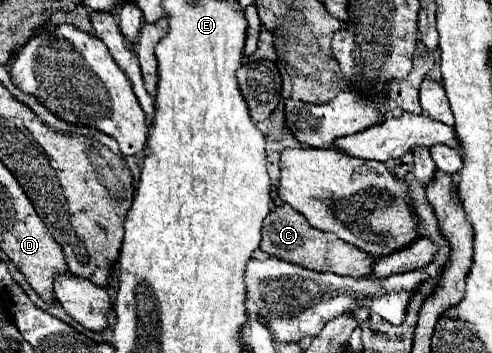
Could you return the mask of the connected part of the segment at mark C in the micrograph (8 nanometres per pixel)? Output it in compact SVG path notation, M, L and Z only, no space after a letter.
M279 205L267 215L267 219L263 221L263 239L259 249L269 257L277 257L287 263L291 261L305 269L315 269L319 273L349 275L349 277L367 277L371 273L371 263L373 263L373 259L365 251L341 241L333 233L323 233L311 227L305 221L305 217L289 205Z

